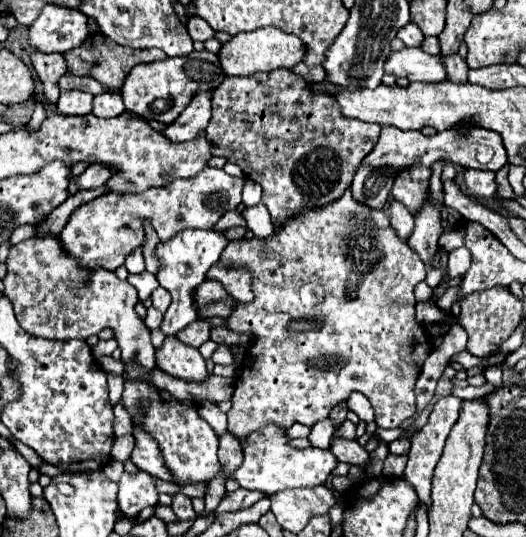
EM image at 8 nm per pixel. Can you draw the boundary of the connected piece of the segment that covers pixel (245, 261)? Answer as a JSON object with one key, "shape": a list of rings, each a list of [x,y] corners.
{"shape":[[[348,188],[338,202],[316,210],[304,208],[300,214],[284,220],[284,224],[274,228],[270,238],[252,236],[228,242],[226,250],[222,250],[220,262],[226,266],[246,268],[252,274],[254,292],[252,302],[236,302],[220,282],[208,278],[194,294],[196,310],[220,300],[232,300],[232,314],[224,318],[226,328],[240,334],[250,332],[254,336],[250,352],[246,354],[236,378],[232,408],[228,410],[228,432],[232,436],[246,440],[248,434],[264,426],[280,426],[284,430],[296,422],[312,426],[328,418],[332,406],[340,400],[348,400],[354,390],[362,392],[372,402],[376,424],[380,428],[398,428],[404,420],[416,414],[414,384],[430,354],[430,340],[426,330],[414,320],[414,306],[408,310],[400,298],[394,300],[394,288],[414,288],[424,280],[426,268],[418,254],[396,236],[384,210],[368,210],[364,202],[352,198],[352,190]]]}

